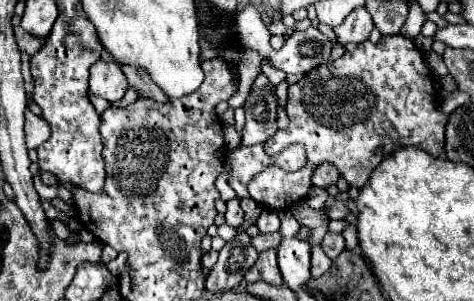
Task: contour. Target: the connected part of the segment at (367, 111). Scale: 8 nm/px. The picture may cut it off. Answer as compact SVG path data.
M397 33L381 37L379 43L359 43L345 51L343 57L315 67L303 79L289 85L289 127L277 131L263 147L267 155L273 155L291 143L301 143L307 149L307 165L297 173L287 173L275 165L265 167L249 181L249 197L265 209L283 211L307 197L311 175L325 161L333 163L349 185L359 189L367 183L371 171L383 159L383 151L389 147L417 145L439 157L445 147L449 115L439 111L437 101L433 73L413 39Z

